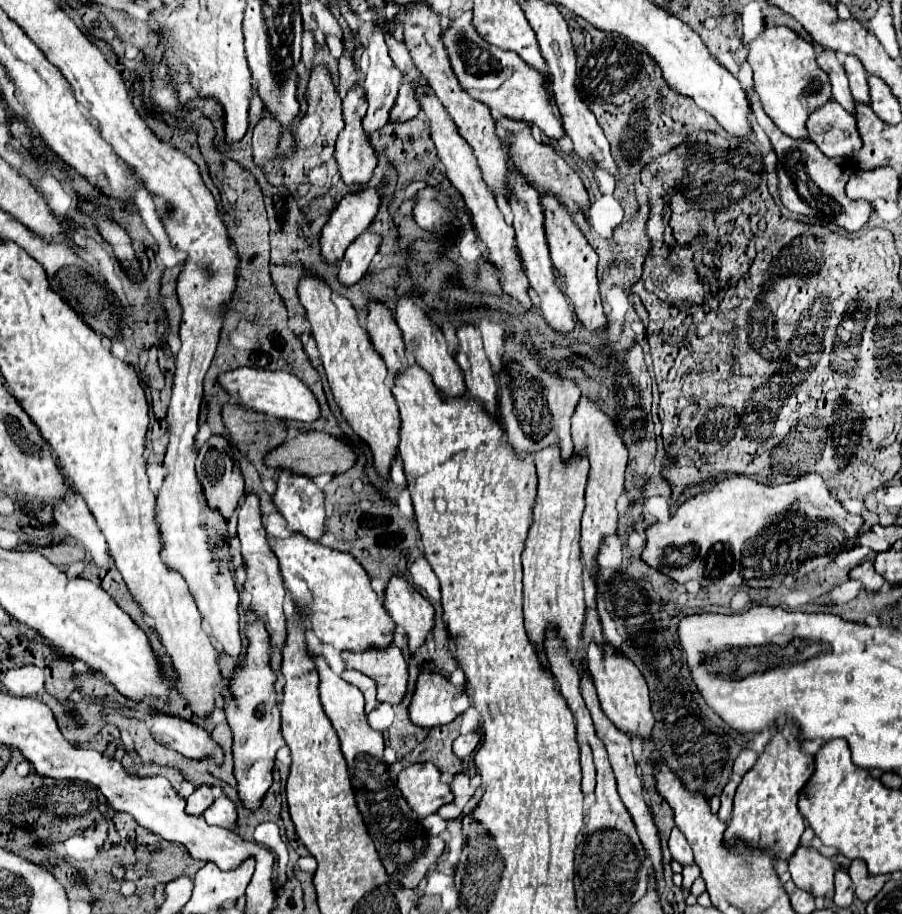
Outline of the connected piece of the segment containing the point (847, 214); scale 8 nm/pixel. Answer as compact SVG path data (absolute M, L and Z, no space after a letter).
M752 102L752 110L756 114L758 124L764 128L764 132L770 136L776 156L778 156L778 178L780 178L780 198L782 204L796 216L806 216L806 218L816 218L820 224L834 224L846 232L858 232L874 212L870 202L862 200L850 200L844 192L844 186L850 178L850 174L856 172L854 164L850 158L828 158L816 150L814 142L808 140L794 140L788 138L762 110L760 102Z

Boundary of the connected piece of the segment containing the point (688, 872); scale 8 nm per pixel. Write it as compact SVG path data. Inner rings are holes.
M694 863L690 866L684 866L682 871L682 877L683 877L683 889L690 889L692 886L694 880L700 876L700 869L698 866Z

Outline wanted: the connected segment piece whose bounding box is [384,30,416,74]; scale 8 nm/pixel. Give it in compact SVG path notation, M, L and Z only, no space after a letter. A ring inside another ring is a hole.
M388 30L384 32L384 36L386 36L388 48L390 48L390 56L392 56L396 68L398 68L402 74L408 74L410 70L414 70L416 66L414 66L414 62L412 62L412 56L408 54L408 48L404 46L404 42L396 40Z

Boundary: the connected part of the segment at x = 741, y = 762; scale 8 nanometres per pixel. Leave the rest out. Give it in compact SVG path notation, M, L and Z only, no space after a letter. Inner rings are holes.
M750 748L742 750L742 752L738 754L736 762L734 762L734 772L740 774L740 776L744 776L748 770L752 770L752 766L756 764L756 760L758 760L758 754L756 754L754 750L750 750Z

